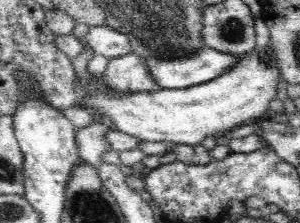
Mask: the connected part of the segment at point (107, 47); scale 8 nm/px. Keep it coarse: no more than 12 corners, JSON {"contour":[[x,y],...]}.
{"contour":[[89,27],[87,46],[107,60],[133,53],[131,40],[109,27]]}

